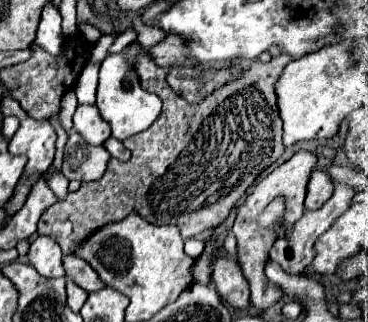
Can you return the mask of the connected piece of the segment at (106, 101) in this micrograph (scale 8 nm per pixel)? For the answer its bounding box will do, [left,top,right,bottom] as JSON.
[97,42,161,140]

